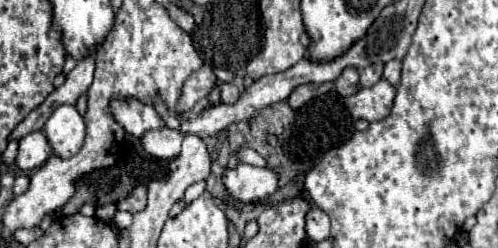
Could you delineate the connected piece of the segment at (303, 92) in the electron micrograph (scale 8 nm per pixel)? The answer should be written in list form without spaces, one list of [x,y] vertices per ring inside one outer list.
[[[300,85],[298,89],[292,91],[292,97],[290,97],[290,105],[292,109],[300,109],[306,101],[310,101],[312,97],[316,97],[316,91],[318,91],[318,85]]]

